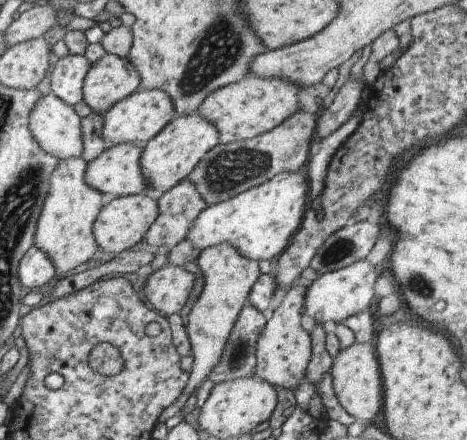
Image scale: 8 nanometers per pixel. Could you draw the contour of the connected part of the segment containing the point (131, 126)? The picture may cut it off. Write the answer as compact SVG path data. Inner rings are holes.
M137 90L117 102L110 110L106 110L102 120L102 138L106 146L117 144L136 144L138 148L156 136L176 116L174 102L164 90Z

